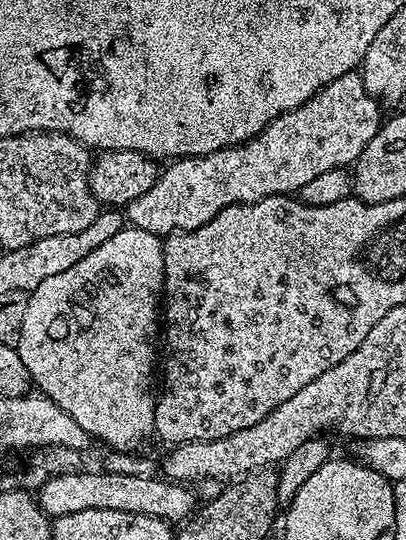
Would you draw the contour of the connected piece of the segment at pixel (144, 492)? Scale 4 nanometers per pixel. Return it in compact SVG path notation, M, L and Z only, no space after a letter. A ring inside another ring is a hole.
M64 473L49 477L36 490L37 506L51 519L75 515L75 511L127 511L151 515L170 523L181 523L193 516L199 505L196 492L191 493L186 484L176 483L160 476L119 475L118 473Z

